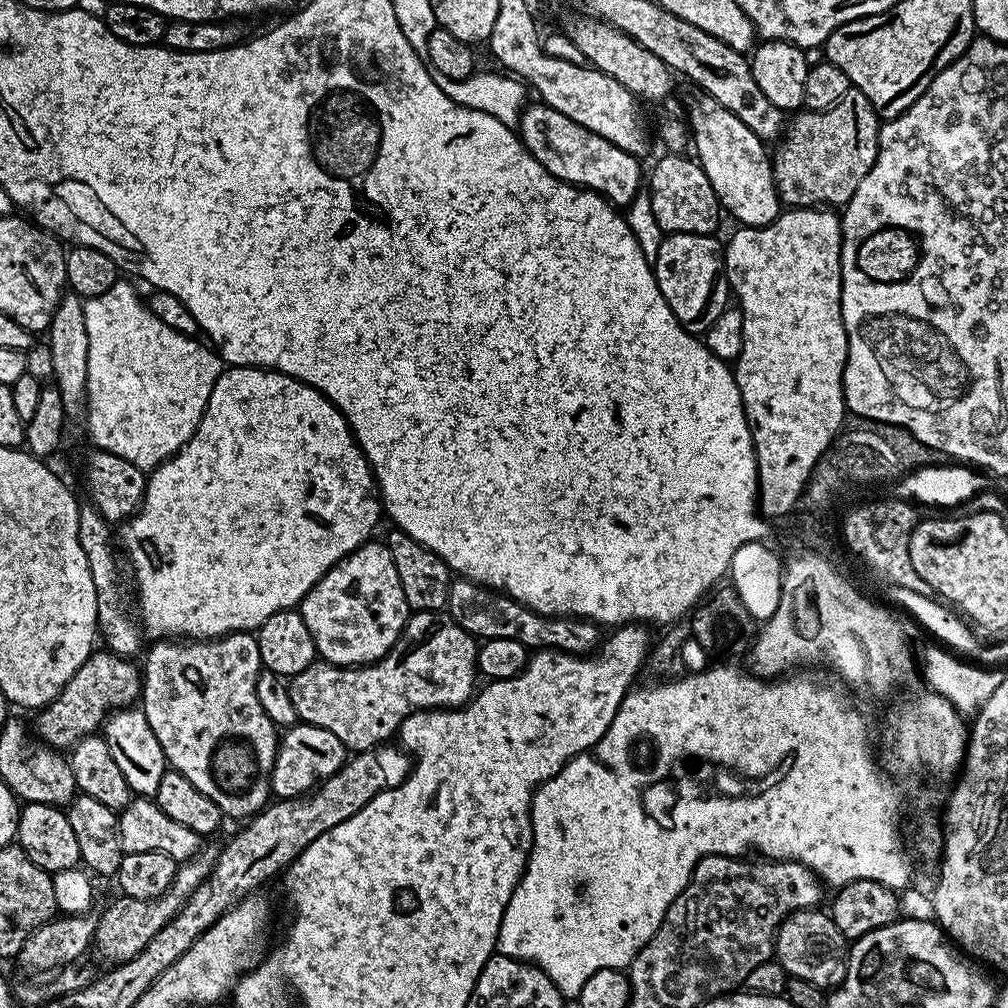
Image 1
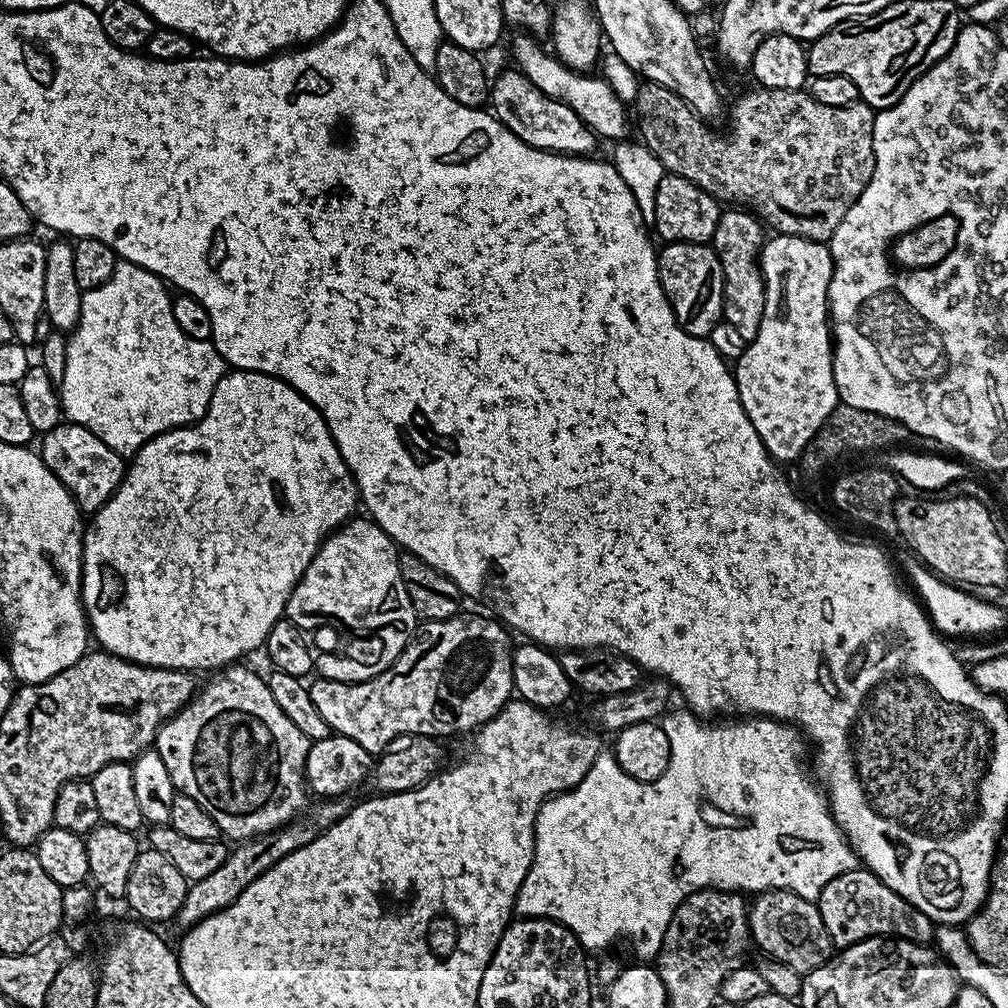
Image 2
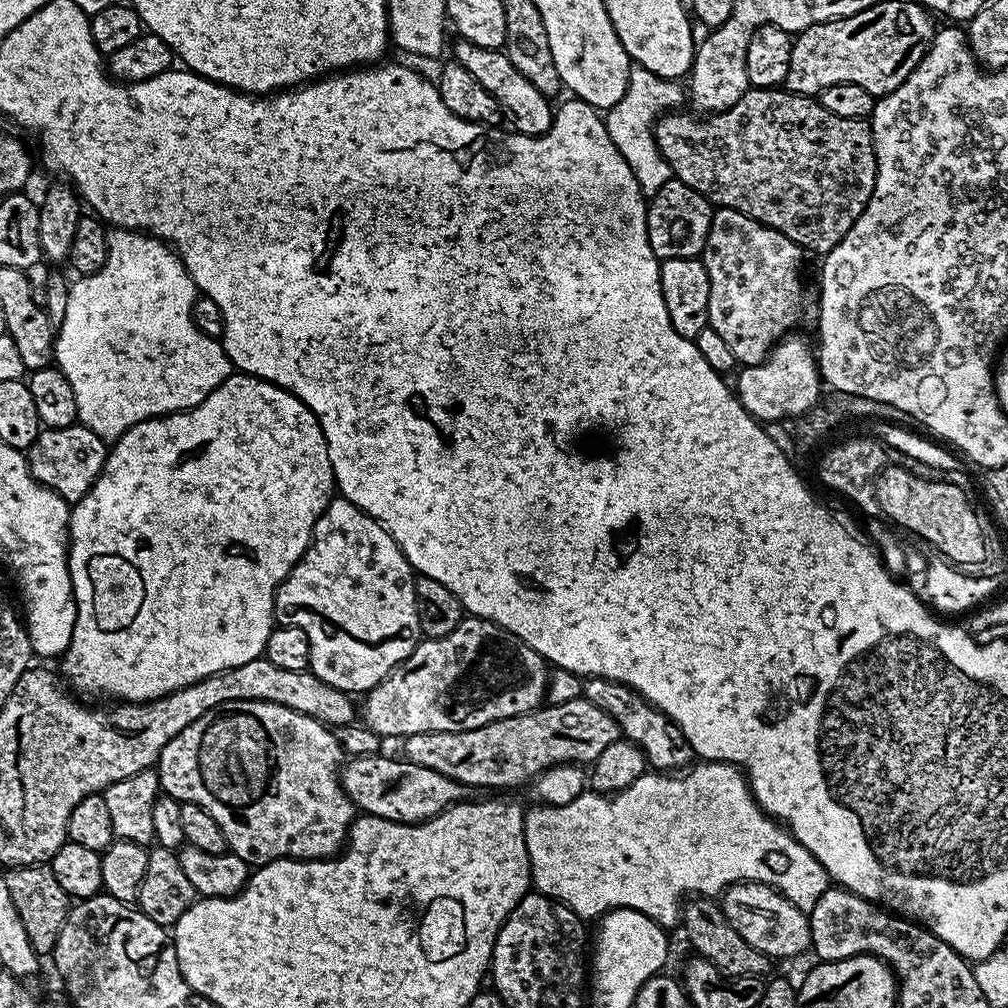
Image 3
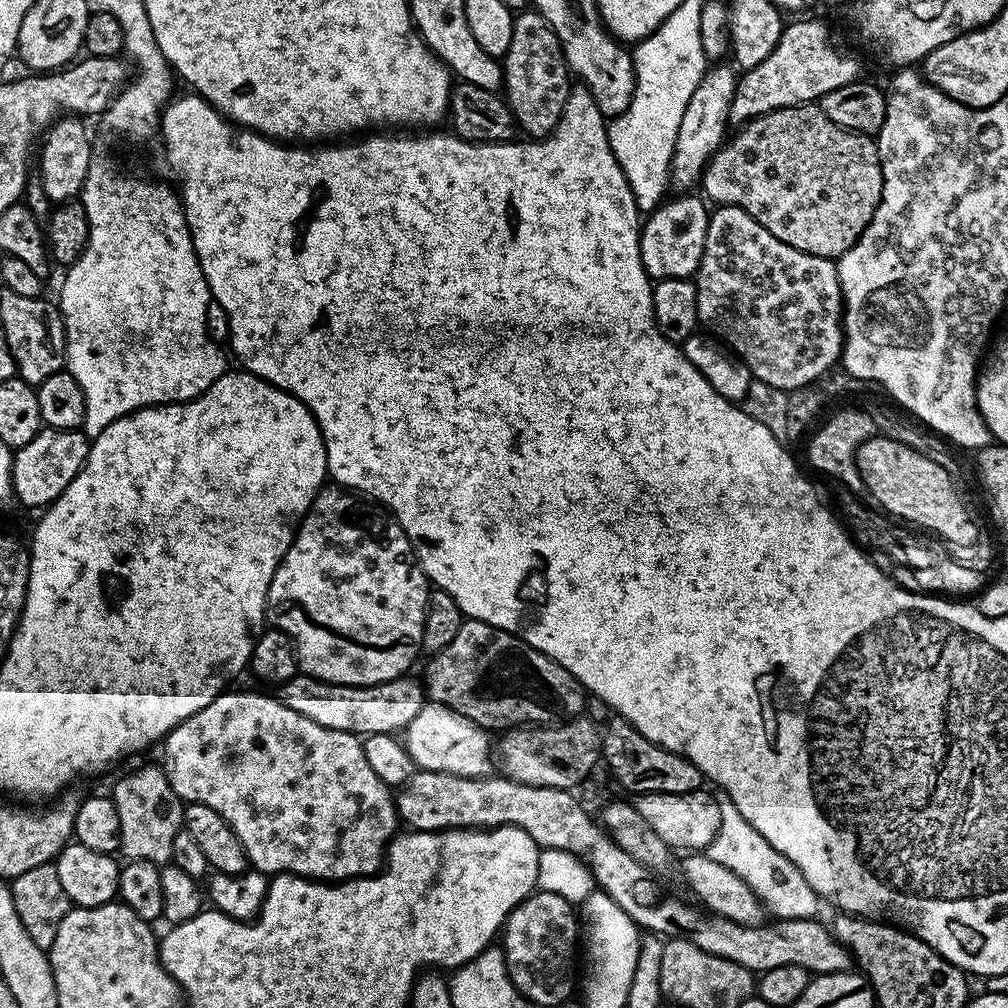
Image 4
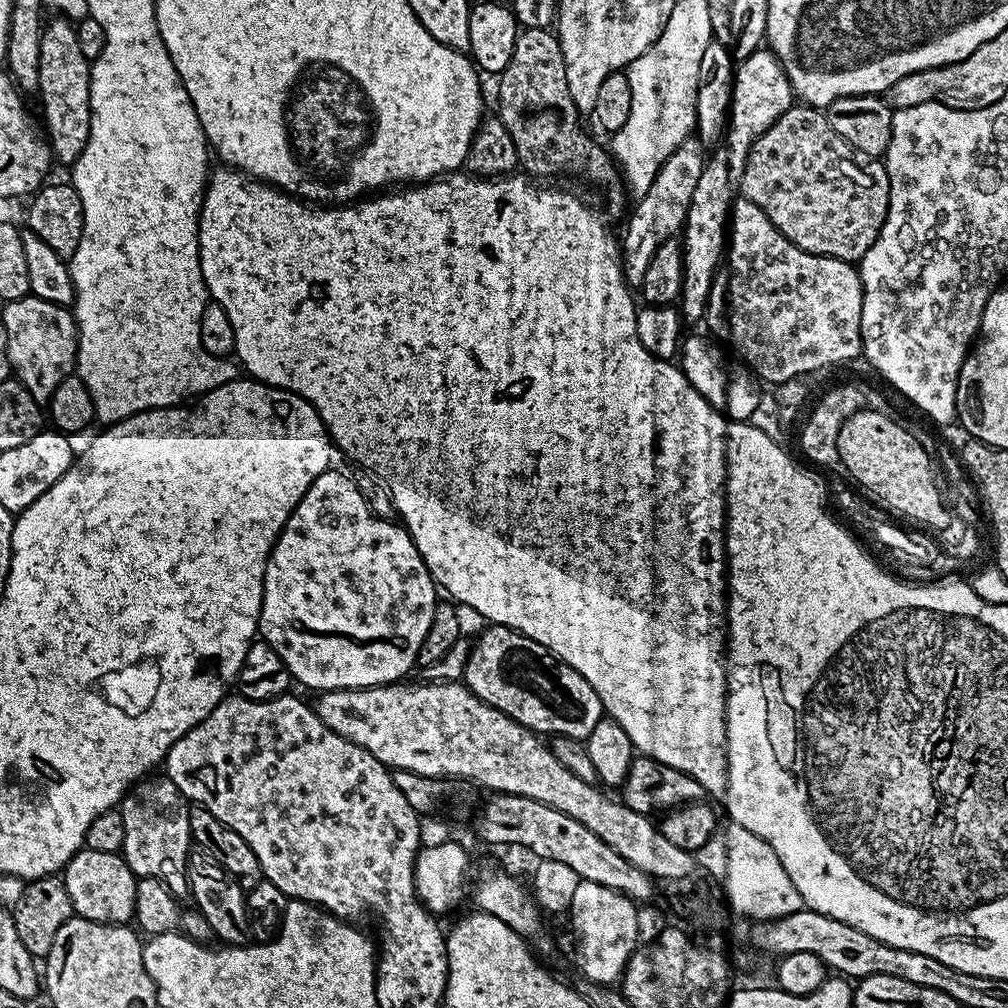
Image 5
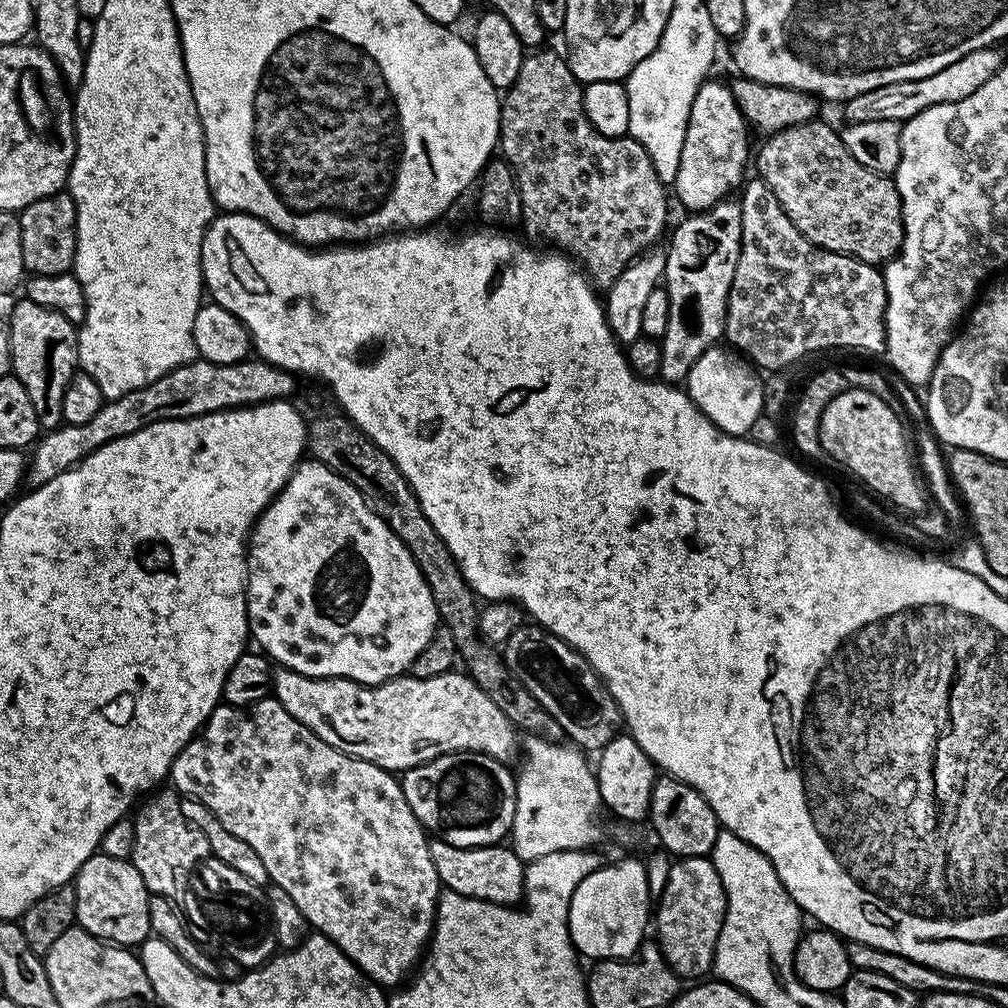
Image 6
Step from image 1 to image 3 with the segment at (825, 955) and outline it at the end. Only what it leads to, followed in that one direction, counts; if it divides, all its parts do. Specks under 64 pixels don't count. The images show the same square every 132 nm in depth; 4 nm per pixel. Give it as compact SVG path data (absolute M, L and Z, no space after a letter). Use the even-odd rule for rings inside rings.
M757 880L731 884L722 893L722 907L730 926L738 930L741 938L769 958L800 956L812 947L808 913L798 910L798 906L794 906L794 902L785 898L777 888L760 884Z

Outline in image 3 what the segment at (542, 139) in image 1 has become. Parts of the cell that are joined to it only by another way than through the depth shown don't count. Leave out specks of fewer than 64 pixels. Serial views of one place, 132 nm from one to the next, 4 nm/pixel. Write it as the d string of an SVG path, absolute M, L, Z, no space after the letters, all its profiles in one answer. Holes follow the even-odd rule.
M457 39L455 63L466 66L478 82L482 82L482 90L486 90L500 104L500 111L505 121L509 120L511 131L521 132L524 136L541 136L546 130L550 130L554 108L549 97L544 96L538 90L538 86L533 86L531 82L526 82L518 70L514 70L514 62L503 50L493 50L474 46L469 40Z

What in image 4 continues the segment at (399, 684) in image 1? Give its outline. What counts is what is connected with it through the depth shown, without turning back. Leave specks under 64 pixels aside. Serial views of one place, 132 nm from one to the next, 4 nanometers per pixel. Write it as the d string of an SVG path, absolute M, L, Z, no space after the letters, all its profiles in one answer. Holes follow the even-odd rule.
M465 619L462 630L454 642L446 646L428 664L422 675L426 696L431 703L446 704L485 730L503 729L505 726L547 726L557 722L577 719L585 711L586 689L577 682L574 674L546 654L534 650L524 640L519 640L501 628L481 620Z

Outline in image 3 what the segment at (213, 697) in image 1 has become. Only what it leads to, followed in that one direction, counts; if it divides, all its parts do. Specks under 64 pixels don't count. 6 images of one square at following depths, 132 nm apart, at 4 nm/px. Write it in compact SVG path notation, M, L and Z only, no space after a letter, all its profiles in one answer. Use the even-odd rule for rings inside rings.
M226 702L198 718L198 722L190 722L182 734L170 738L162 750L158 761L160 787L163 795L173 796L181 804L197 804L222 826L222 834L228 843L228 851L245 860L250 866L269 864L275 860L326 860L335 857L345 847L352 822L358 815L358 809L340 785L340 769L346 753L341 748L335 731L329 725L318 722L306 714L298 714L286 706L278 706L274 702Z

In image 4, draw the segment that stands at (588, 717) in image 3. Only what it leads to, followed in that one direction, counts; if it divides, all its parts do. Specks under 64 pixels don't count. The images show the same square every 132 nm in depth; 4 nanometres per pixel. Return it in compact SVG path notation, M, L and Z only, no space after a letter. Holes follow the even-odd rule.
M589 718L566 720L547 726L516 726L504 734L494 744L494 760L499 771L510 780L517 780L535 788L579 789L597 771L596 763L599 765L602 760L602 732L598 724Z

